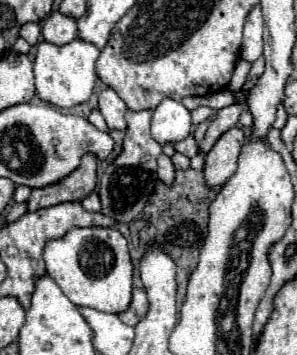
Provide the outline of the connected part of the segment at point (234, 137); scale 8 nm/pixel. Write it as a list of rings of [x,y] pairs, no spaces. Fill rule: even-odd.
[[[238,127],[226,131],[216,145],[206,153],[204,163],[204,179],[212,189],[222,187],[236,171],[236,161],[244,143],[244,133]]]

